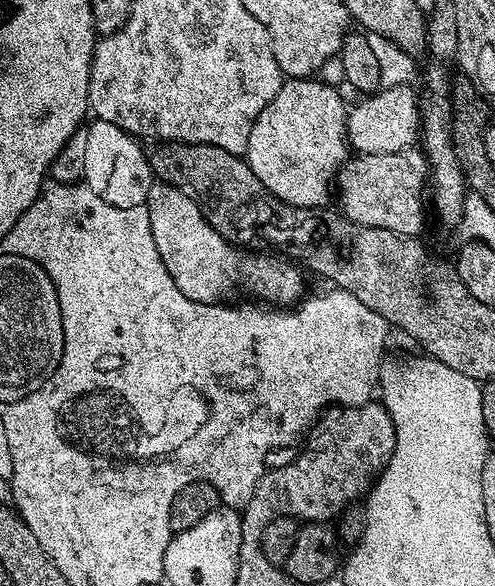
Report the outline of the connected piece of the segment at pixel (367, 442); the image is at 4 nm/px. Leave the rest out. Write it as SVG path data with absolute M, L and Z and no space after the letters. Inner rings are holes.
M377 401L355 407L334 406L314 422L308 435L301 453L294 460L280 464L277 469L270 468L262 475L260 481L256 483L254 492L251 493L251 499L261 499L261 495L269 495L269 499L273 499L273 495L277 495L277 499L285 495L285 499L289 499L289 495L293 495L293 503L285 507L285 517L292 517L305 523L332 520L331 517L341 512L349 503L357 498L360 500L372 488L377 476L394 455L397 440L397 430L391 421L389 411L384 404Z

